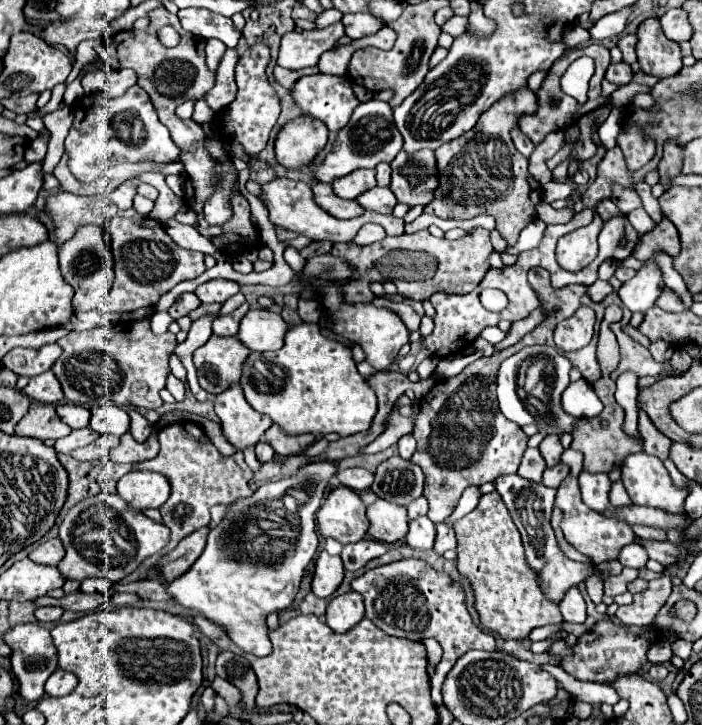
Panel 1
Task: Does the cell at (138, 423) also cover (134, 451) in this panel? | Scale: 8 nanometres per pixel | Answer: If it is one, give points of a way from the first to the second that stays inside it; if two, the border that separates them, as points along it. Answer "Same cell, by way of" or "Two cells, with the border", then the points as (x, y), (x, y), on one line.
Two cells, with the border (129, 431), (137, 442), (146, 442), (152, 433), (157, 432)

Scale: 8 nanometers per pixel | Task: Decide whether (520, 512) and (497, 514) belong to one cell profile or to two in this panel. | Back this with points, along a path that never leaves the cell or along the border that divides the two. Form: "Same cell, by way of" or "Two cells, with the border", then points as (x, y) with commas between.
Two cells, with the border (496, 491), (501, 495), (517, 530), (520, 532), (527, 566), (535, 573), (542, 589)

